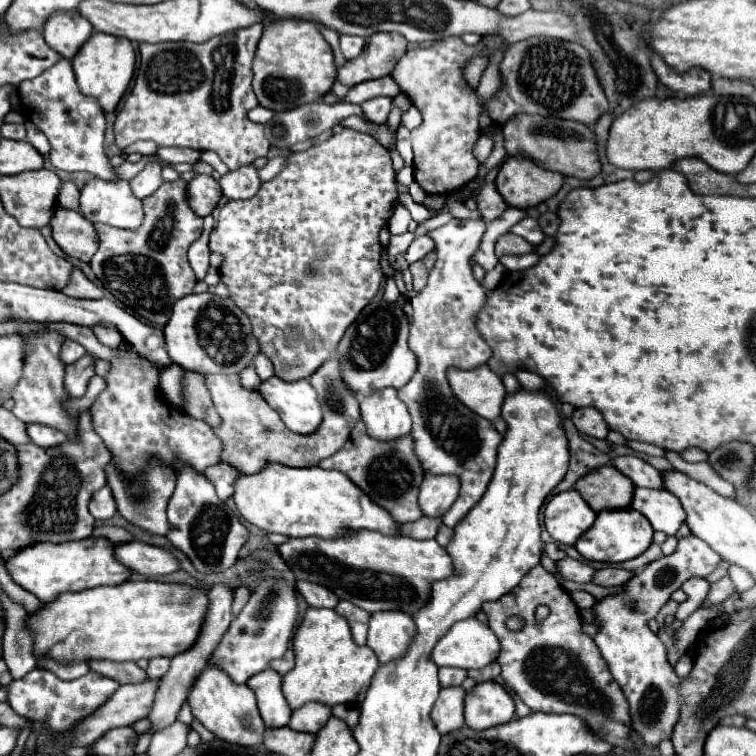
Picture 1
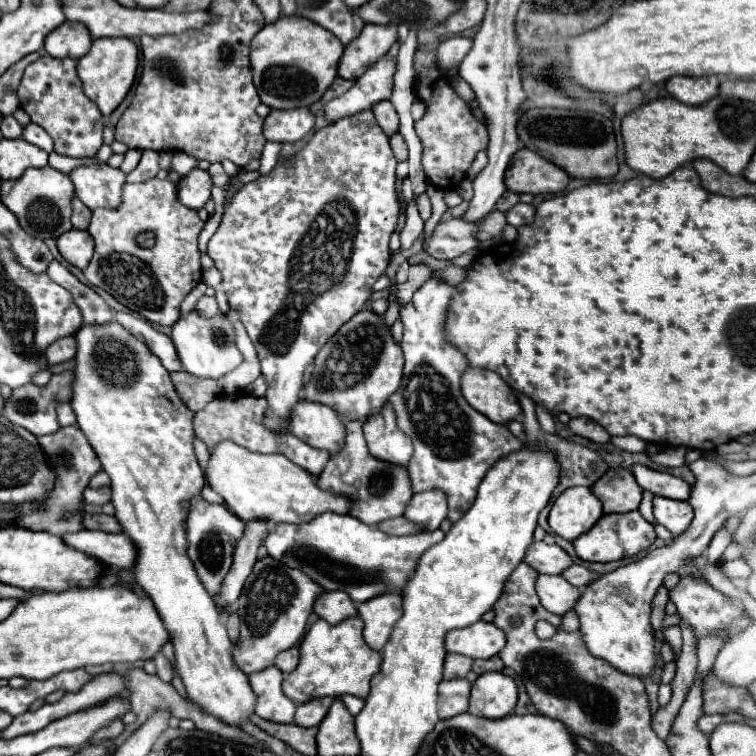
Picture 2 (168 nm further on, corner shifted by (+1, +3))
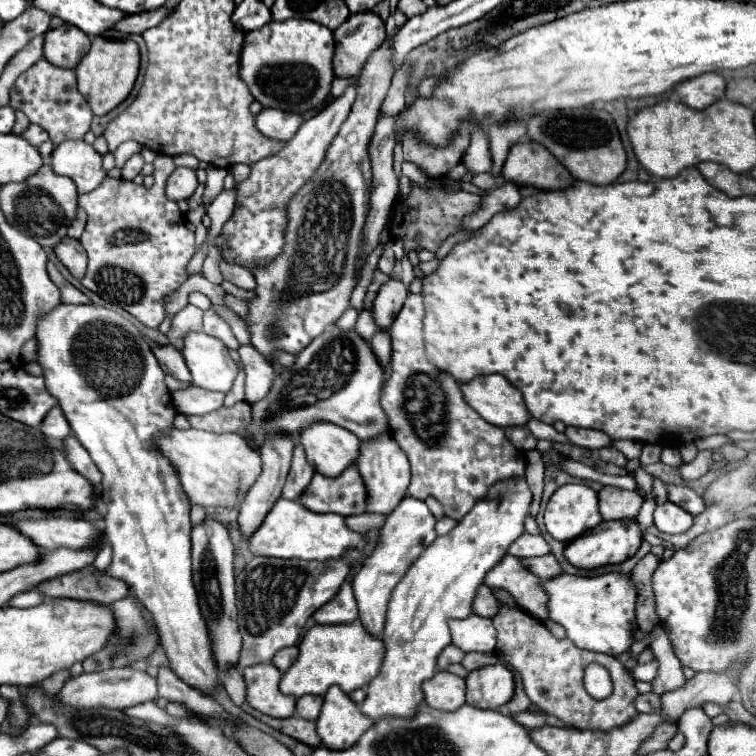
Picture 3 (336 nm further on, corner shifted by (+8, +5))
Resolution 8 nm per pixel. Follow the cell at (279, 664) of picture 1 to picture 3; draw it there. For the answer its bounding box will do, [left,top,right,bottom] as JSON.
[274,646,298,672]

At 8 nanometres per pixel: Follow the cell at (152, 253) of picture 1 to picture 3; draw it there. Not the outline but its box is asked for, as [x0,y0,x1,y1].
[78,154,196,328]

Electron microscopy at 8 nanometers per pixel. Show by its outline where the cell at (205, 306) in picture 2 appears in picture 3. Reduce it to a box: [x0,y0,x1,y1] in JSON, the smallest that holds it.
[166,306,202,350]

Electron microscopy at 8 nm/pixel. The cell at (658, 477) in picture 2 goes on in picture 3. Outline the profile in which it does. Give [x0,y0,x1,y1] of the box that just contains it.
[668,486,706,514]

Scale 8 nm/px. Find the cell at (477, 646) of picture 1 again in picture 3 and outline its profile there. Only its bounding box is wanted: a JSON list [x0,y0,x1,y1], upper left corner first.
[450,614,496,652]

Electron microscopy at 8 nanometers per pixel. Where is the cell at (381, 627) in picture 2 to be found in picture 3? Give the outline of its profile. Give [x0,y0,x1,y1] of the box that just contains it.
[352,496,436,634]

